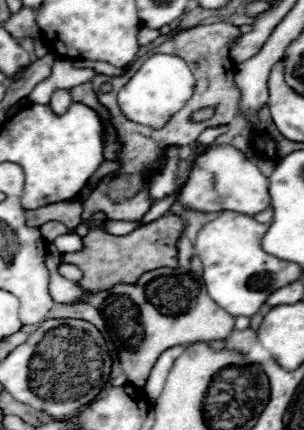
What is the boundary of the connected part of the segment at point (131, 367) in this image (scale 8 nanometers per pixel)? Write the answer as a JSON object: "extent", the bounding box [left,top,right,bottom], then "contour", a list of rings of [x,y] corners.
{"extent":[46,244,234,388],"contour":[[[50,244],[46,254],[46,264],[50,270],[50,294],[60,304],[72,302],[86,302],[92,304],[106,322],[106,330],[116,344],[120,354],[120,366],[126,372],[128,380],[142,388],[146,378],[158,360],[158,356],[178,344],[192,344],[192,342],[212,342],[228,338],[234,328],[234,316],[216,306],[208,292],[204,290],[204,282],[200,276],[192,272],[178,272],[174,268],[158,268],[146,272],[134,284],[116,284],[110,290],[100,292],[86,292],[80,290],[76,282],[62,278],[54,270],[54,252],[56,248]]]}

